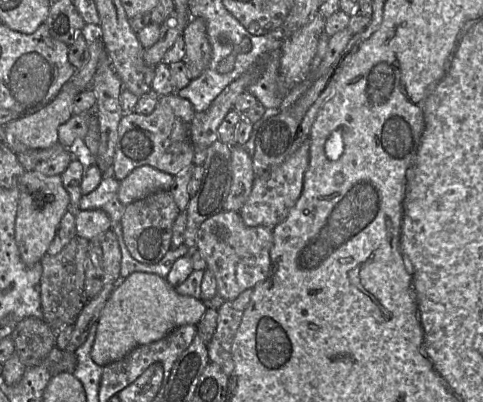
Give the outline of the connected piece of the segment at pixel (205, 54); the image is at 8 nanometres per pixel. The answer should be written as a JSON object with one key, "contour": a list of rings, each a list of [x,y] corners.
{"contour":[[[191,18],[184,29],[183,37],[185,56],[182,61],[187,67],[190,80],[196,79],[208,67],[212,56],[204,19]]]}

